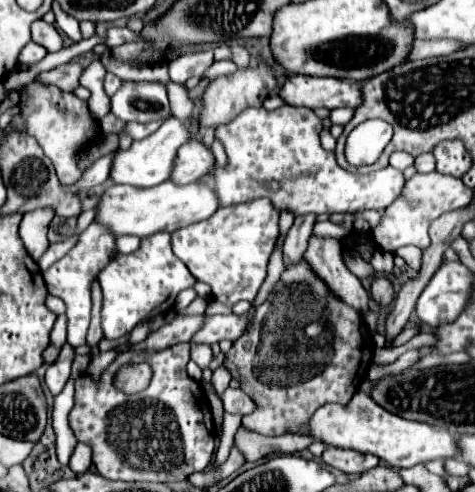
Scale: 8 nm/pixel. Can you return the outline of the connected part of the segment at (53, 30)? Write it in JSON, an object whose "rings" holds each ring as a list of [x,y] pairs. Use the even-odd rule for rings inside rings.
{"rings":[[[39,19],[31,25],[31,37],[33,37],[35,43],[43,45],[49,53],[55,53],[55,51],[63,49],[63,39],[61,39],[57,27],[45,23],[43,19]]]}

